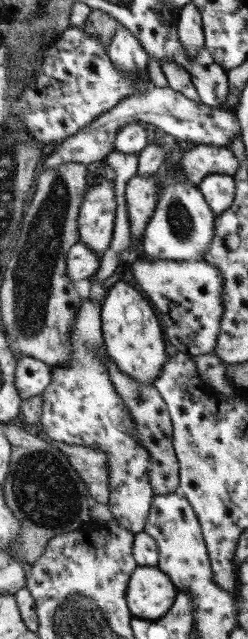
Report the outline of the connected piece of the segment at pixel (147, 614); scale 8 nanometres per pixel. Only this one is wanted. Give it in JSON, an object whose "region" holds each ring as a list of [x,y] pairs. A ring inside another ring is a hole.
{"region":[[[140,566],[132,574],[127,604],[135,617],[159,621],[171,611],[177,594],[177,587],[166,571]]]}

